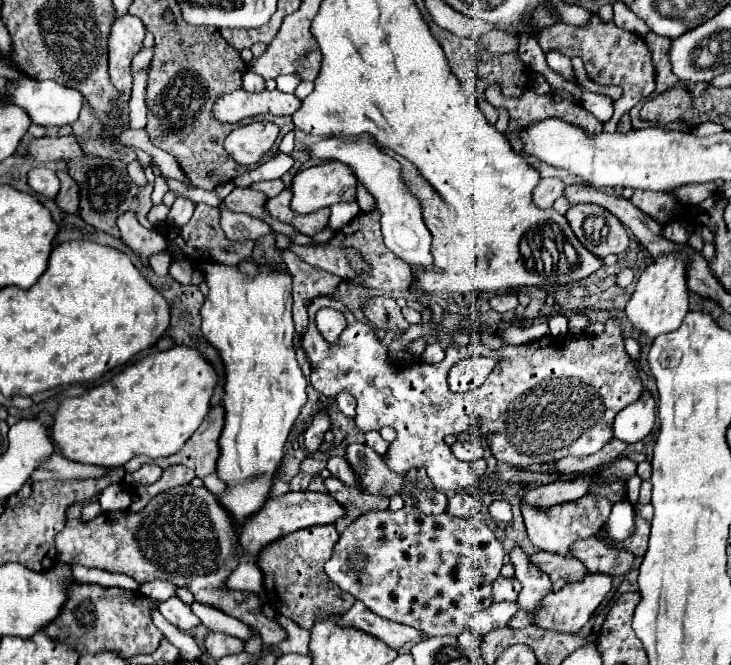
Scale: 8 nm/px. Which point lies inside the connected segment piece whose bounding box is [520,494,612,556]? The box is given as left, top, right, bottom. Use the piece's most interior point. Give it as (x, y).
(554, 529)

